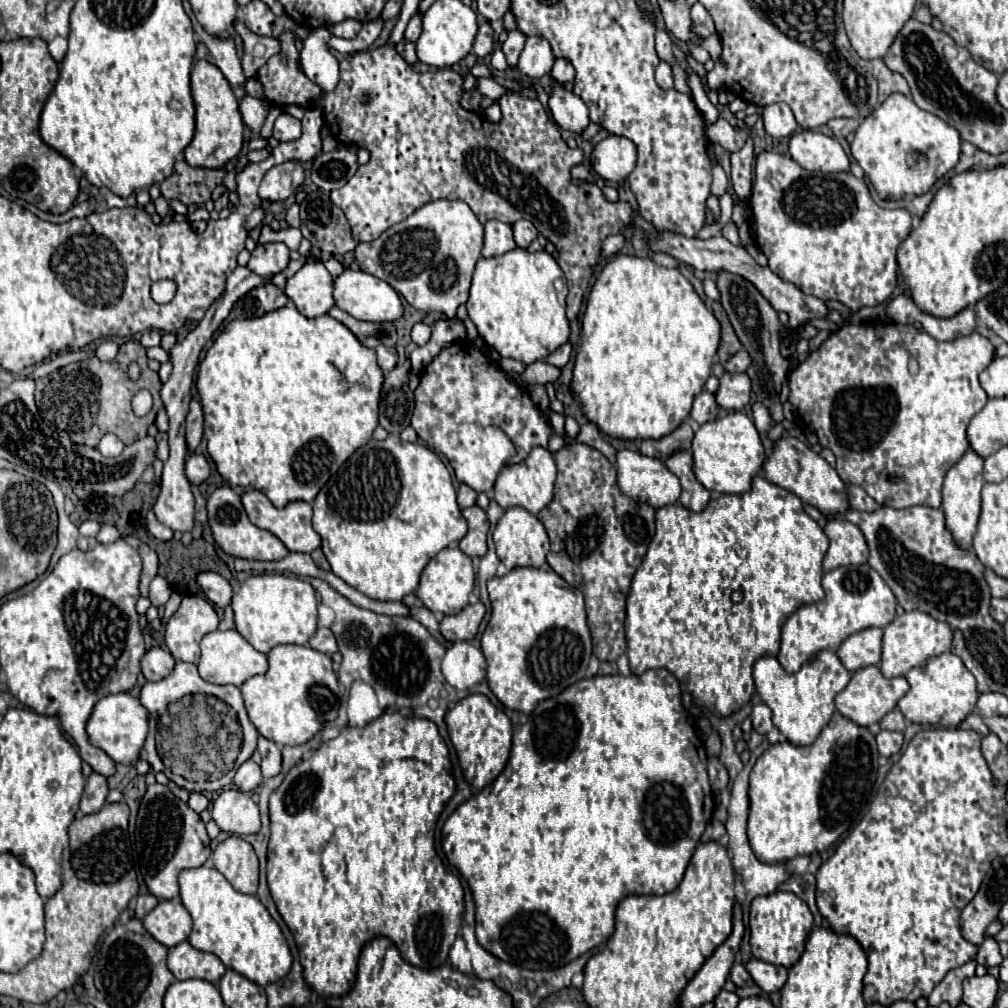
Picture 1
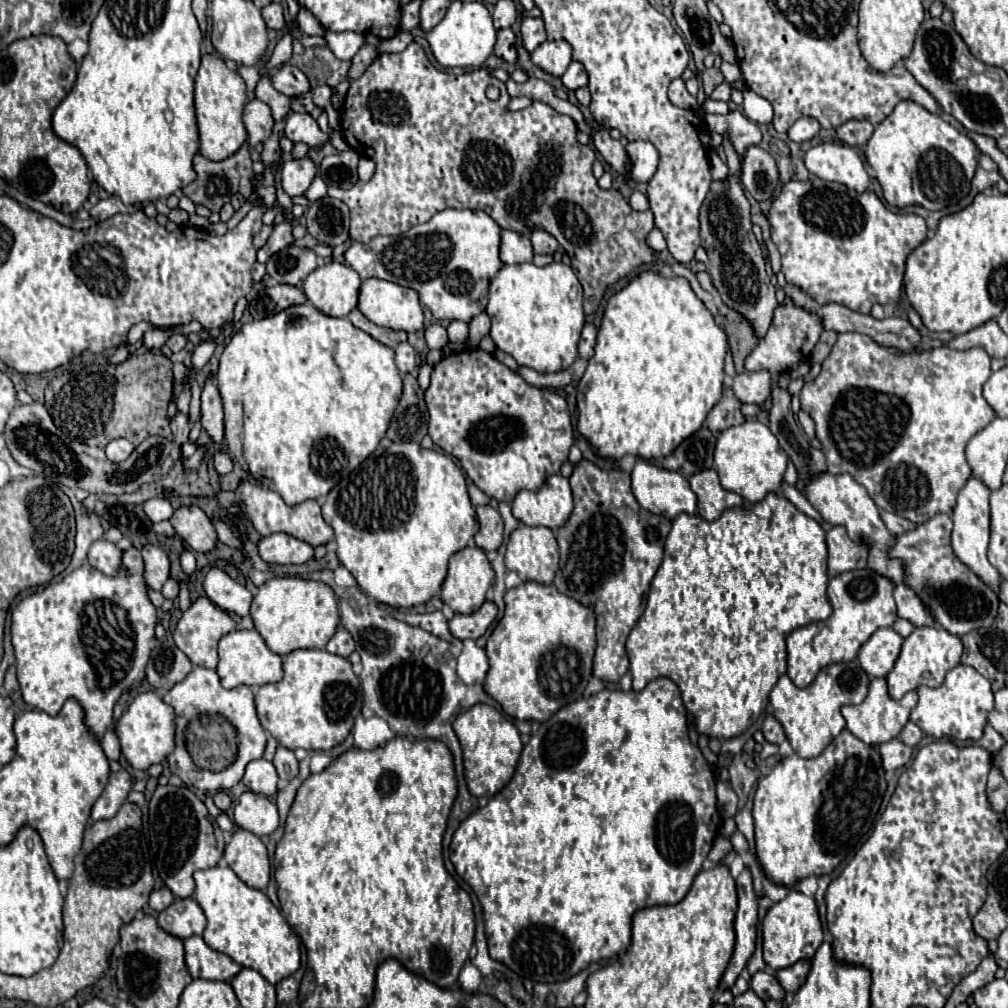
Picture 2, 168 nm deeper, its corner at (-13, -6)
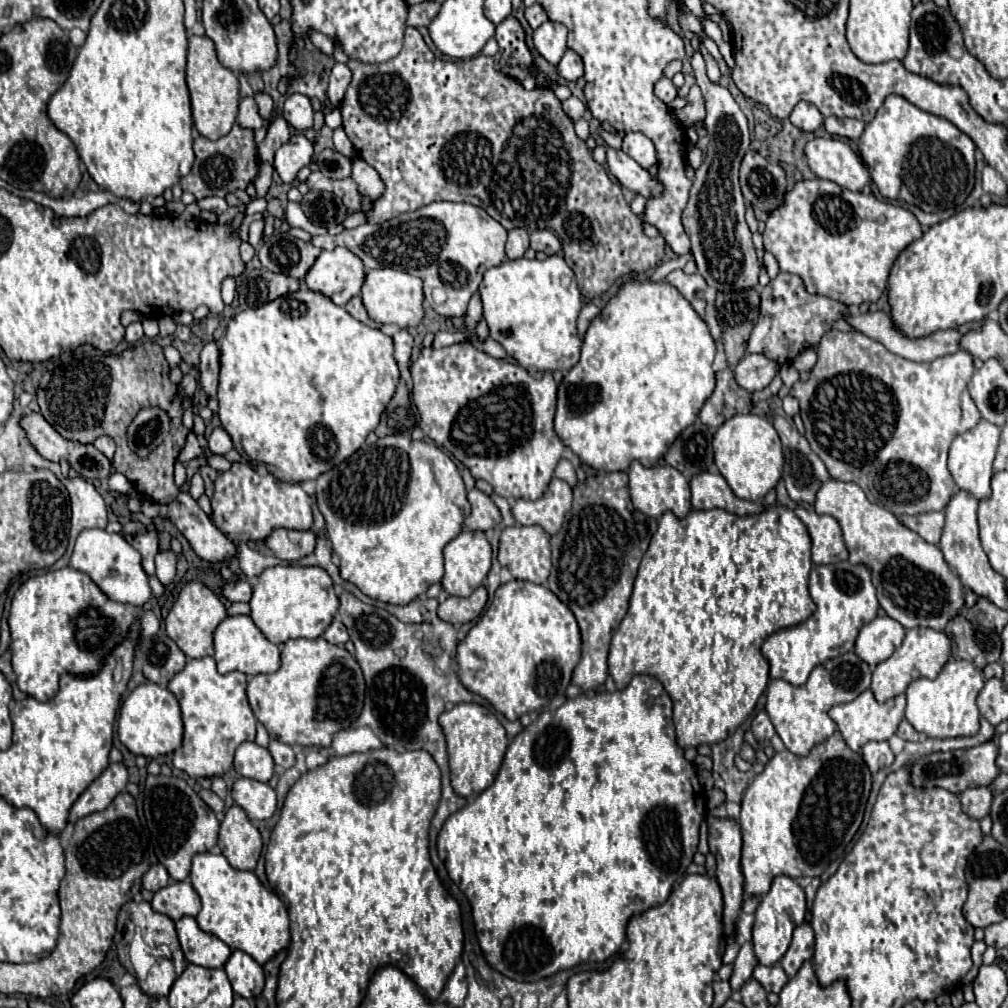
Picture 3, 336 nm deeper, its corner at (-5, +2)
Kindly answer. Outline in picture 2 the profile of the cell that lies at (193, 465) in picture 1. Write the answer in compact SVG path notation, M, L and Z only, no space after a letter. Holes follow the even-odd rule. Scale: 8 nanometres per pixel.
M216 452L214 454L214 468L218 474L228 474L232 470L232 456L226 452Z

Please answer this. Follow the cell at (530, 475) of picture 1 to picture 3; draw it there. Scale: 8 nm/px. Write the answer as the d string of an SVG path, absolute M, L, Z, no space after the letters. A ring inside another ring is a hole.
M552 478L548 484L548 490L538 500L524 500L518 498L512 506L512 514L516 522L524 526L538 524L548 534L558 532L562 526L562 520L572 504L572 488L558 478Z

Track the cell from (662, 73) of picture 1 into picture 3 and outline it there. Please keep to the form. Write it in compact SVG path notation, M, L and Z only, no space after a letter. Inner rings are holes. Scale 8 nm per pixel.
M660 78L658 82L656 82L656 88L654 88L654 94L662 100L662 102L666 102L666 104L670 104L676 96L678 96L678 88L674 86L674 82L670 80L670 78Z

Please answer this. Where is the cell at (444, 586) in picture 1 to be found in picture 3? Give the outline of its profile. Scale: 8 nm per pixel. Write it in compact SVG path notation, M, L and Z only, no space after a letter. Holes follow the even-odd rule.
M462 530L444 548L446 572L442 578L442 588L452 596L470 596L470 592L476 590L482 584L482 580L486 578L486 574L490 570L490 558L492 558L492 548L490 548L488 540L484 538L484 532Z

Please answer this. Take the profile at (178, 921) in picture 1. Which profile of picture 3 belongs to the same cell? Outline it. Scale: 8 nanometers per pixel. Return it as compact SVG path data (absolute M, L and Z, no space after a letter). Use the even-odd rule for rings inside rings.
M174 882L174 884L168 884L166 888L154 892L152 910L160 912L176 922L184 916L194 918L200 912L200 900L198 900L198 894L194 892L190 882L188 884Z

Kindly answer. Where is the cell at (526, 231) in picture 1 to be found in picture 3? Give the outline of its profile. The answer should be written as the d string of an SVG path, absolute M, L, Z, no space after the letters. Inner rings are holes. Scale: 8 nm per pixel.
M534 230L530 234L530 248L534 248L536 252L546 252L550 256L558 254L562 250L562 244L550 230Z

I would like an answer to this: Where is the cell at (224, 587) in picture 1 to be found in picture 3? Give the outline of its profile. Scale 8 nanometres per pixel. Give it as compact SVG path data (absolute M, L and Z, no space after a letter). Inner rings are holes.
M238 580L238 582L226 584L226 586L222 588L222 594L224 594L224 598L230 600L230 602L248 602L250 596L252 596L252 586L250 586L248 582Z

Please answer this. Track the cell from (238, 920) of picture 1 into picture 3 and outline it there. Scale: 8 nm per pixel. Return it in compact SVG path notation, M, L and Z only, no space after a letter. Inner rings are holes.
M196 854L192 858L190 880L202 900L202 910L196 916L198 926L226 942L232 950L242 950L258 964L266 964L276 952L290 944L288 912L284 902L266 890L254 872L242 872L228 864L222 854Z

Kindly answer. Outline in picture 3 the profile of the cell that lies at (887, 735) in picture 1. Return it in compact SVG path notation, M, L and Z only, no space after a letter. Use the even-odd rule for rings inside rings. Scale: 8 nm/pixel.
M868 742L862 748L862 758L872 772L878 772L880 768L890 766L894 762L894 752L890 750L888 742Z

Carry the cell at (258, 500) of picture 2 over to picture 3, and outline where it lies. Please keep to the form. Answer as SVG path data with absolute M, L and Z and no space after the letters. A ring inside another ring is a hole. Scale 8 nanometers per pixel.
M232 464L228 472L218 474L212 498L212 522L228 534L240 534L244 542L264 540L274 528L310 530L312 528L312 498L300 484L286 484L274 480L270 474L258 474L246 464Z

